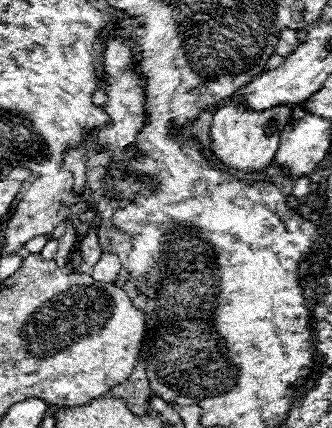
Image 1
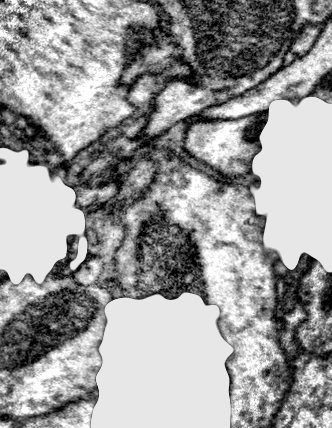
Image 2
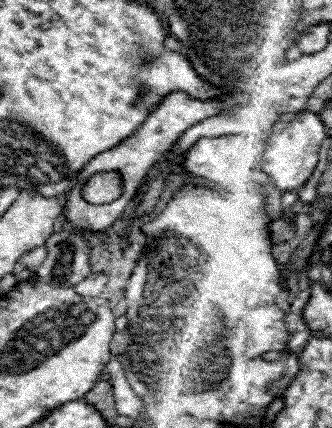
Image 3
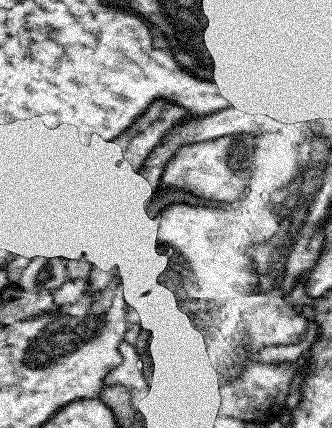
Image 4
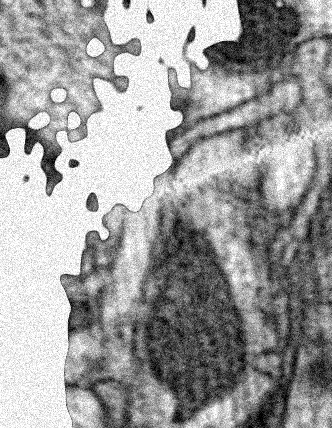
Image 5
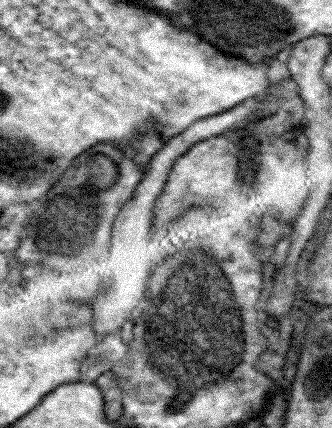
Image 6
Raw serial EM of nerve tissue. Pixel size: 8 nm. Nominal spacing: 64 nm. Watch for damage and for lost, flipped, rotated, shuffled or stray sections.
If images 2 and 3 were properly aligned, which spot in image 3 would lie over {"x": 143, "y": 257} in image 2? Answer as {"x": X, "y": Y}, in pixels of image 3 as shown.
{"x": 151, "y": 269}

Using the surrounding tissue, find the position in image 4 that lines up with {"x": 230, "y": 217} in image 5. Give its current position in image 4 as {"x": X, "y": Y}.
{"x": 208, "y": 237}

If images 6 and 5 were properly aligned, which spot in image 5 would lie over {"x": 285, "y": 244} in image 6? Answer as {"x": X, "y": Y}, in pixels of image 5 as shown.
{"x": 279, "y": 244}

